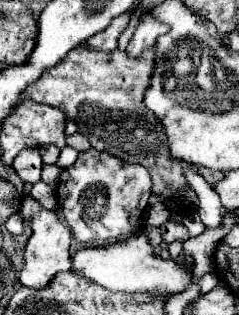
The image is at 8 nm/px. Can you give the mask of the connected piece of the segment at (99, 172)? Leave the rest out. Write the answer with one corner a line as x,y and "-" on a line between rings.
81,152
77,162
61,172
59,206
77,242
117,242
143,228
143,214
151,196
151,176
139,164
127,164
107,152

